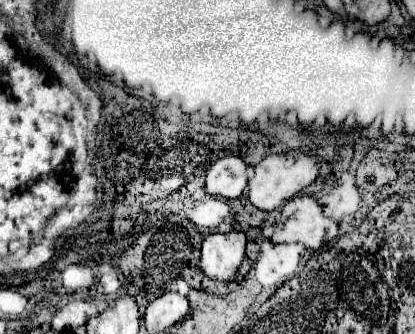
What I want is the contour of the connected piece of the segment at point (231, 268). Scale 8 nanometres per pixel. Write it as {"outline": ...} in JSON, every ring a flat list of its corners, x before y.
{"outline":[[228,231,208,235,202,243,200,267,212,279,234,279,246,249,246,235,242,231]]}

